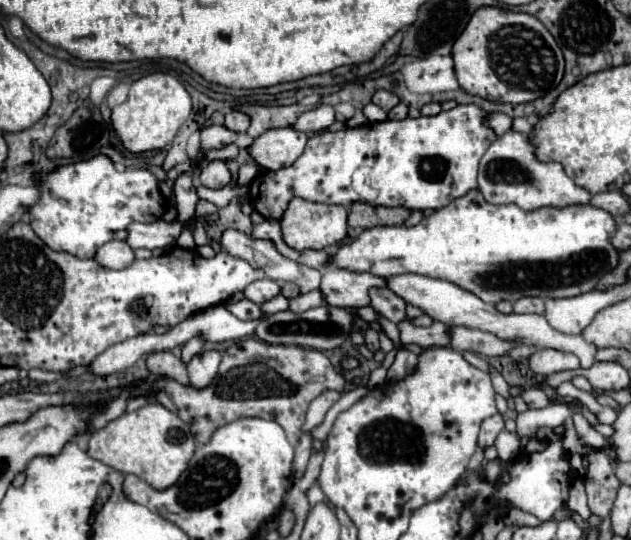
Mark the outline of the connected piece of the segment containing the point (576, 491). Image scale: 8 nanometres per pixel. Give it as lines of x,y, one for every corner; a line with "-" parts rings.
576,480
572,486
570,486
570,500
568,500
568,506
572,510
576,510
584,520
590,518
590,508
586,504
586,492
584,492
584,484
580,480

